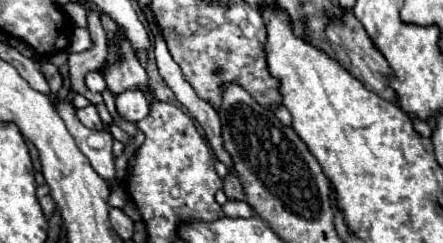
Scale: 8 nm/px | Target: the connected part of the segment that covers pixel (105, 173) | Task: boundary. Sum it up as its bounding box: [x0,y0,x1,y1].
[57,101,115,185]

